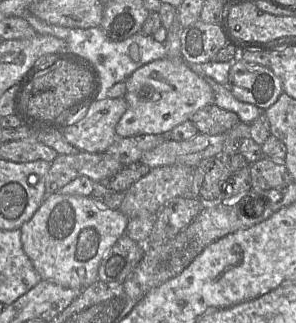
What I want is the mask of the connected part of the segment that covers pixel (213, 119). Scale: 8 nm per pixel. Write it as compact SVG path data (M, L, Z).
M214 104L199 109L192 115L190 121L199 133L212 136L225 133L240 123L236 113L221 109Z

